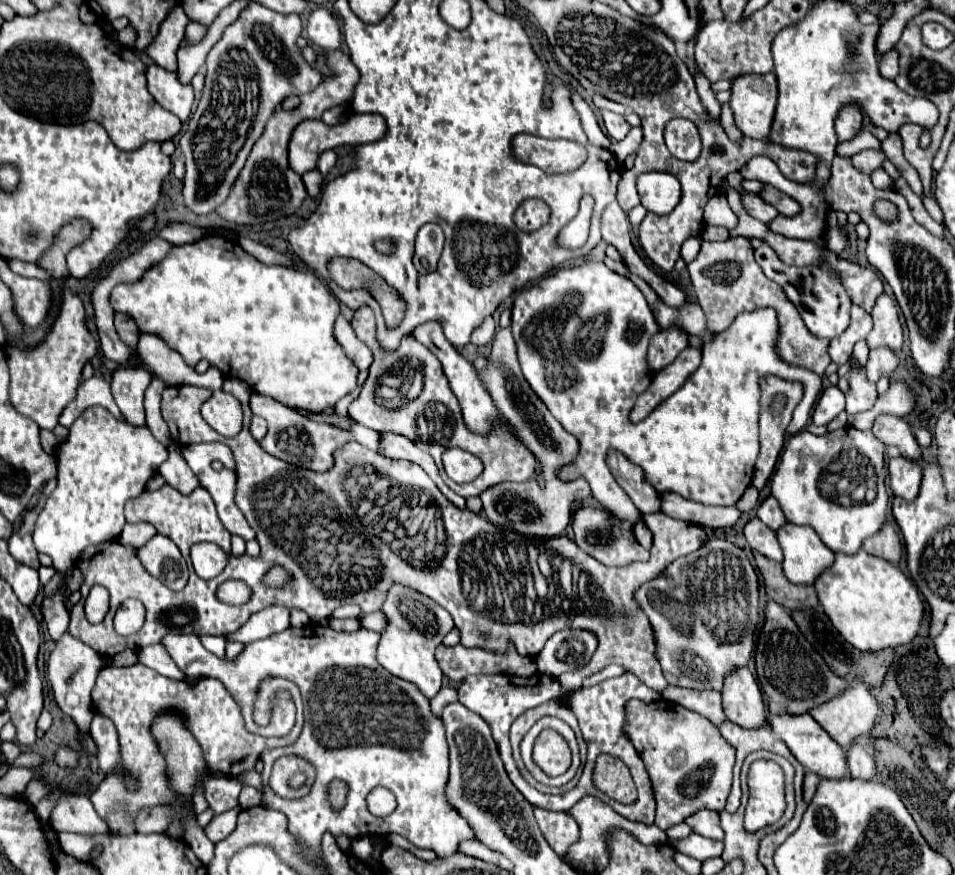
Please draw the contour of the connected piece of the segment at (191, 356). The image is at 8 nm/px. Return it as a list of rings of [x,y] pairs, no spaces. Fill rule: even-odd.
[[[208,234],[208,236],[204,236],[192,244],[172,246],[168,256],[164,260],[160,260],[158,264],[154,264],[154,270],[144,272],[144,276],[140,280],[114,286],[114,290],[110,294],[110,306],[112,306],[114,313],[124,313],[126,316],[130,316],[136,322],[140,334],[154,334],[160,340],[164,340],[172,350],[176,350],[184,358],[184,362],[188,366],[196,366],[200,360],[208,360],[212,366],[216,366],[220,372],[224,372],[224,376],[240,378],[254,392],[272,396],[274,400],[278,400],[290,408],[298,406],[298,408],[306,408],[312,412],[324,412],[326,408],[332,408],[340,398],[344,398],[346,394],[356,390],[358,368],[346,358],[344,350],[338,346],[338,342],[332,336],[332,326],[334,326],[336,316],[340,314],[340,308],[338,308],[338,300],[328,290],[328,282],[320,280],[312,272],[298,272],[298,270],[288,270],[282,266],[266,266],[260,260],[256,260],[254,256],[250,256],[248,252],[244,252],[236,240],[230,240],[226,236]]]

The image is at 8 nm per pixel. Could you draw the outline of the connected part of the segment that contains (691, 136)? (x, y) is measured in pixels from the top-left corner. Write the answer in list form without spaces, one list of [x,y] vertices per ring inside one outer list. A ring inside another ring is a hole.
[[[672,118],[666,122],[664,140],[672,156],[680,160],[696,160],[700,152],[700,136],[696,126],[684,118]]]

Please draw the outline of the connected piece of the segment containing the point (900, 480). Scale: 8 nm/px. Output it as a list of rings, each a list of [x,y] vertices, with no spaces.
[[[896,456],[896,458],[890,458],[888,472],[890,472],[892,494],[898,498],[904,498],[906,502],[912,502],[918,496],[918,488],[922,480],[920,464],[910,462],[902,456]]]

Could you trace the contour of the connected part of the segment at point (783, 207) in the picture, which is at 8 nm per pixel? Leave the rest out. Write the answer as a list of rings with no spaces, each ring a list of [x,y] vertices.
[[[764,184],[764,188],[760,190],[762,200],[766,200],[768,204],[772,204],[780,214],[786,214],[786,216],[794,216],[796,212],[800,212],[800,206],[794,198],[790,198],[788,194],[782,194],[780,190],[772,188],[770,184]]]

